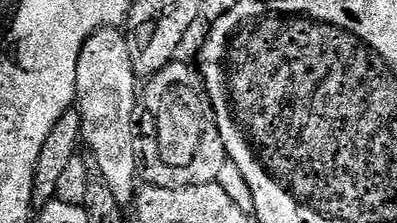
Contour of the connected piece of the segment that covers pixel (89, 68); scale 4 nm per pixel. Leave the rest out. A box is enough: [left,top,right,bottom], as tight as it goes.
[76,27,138,207]

